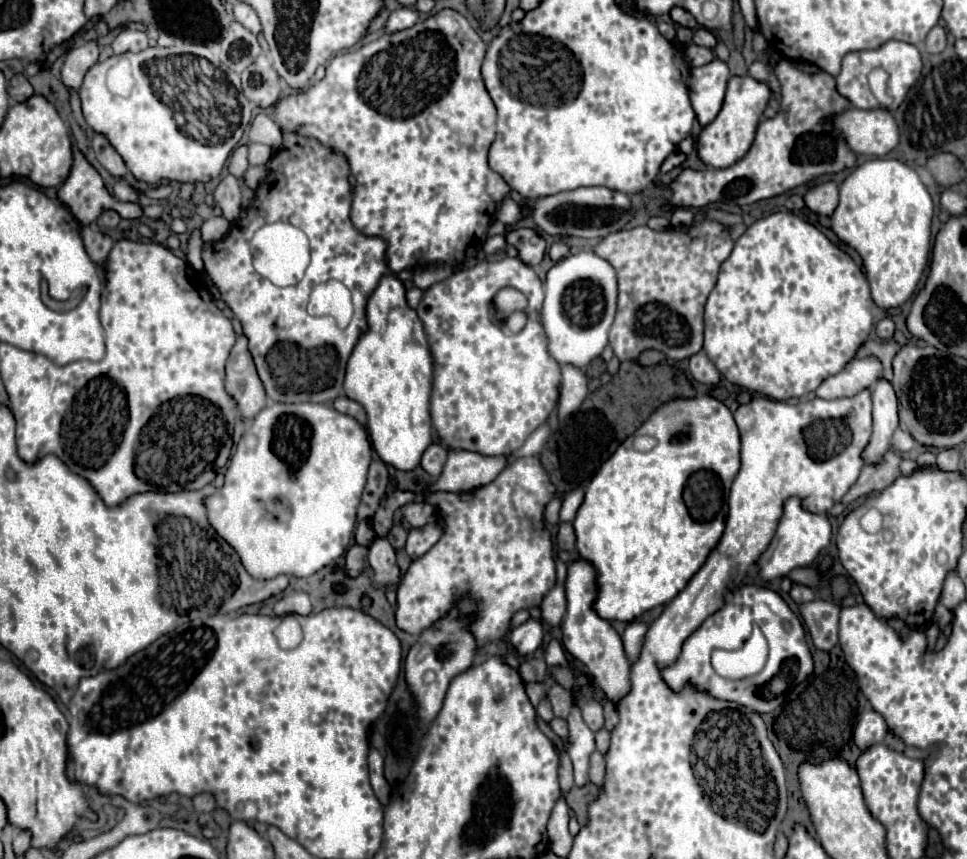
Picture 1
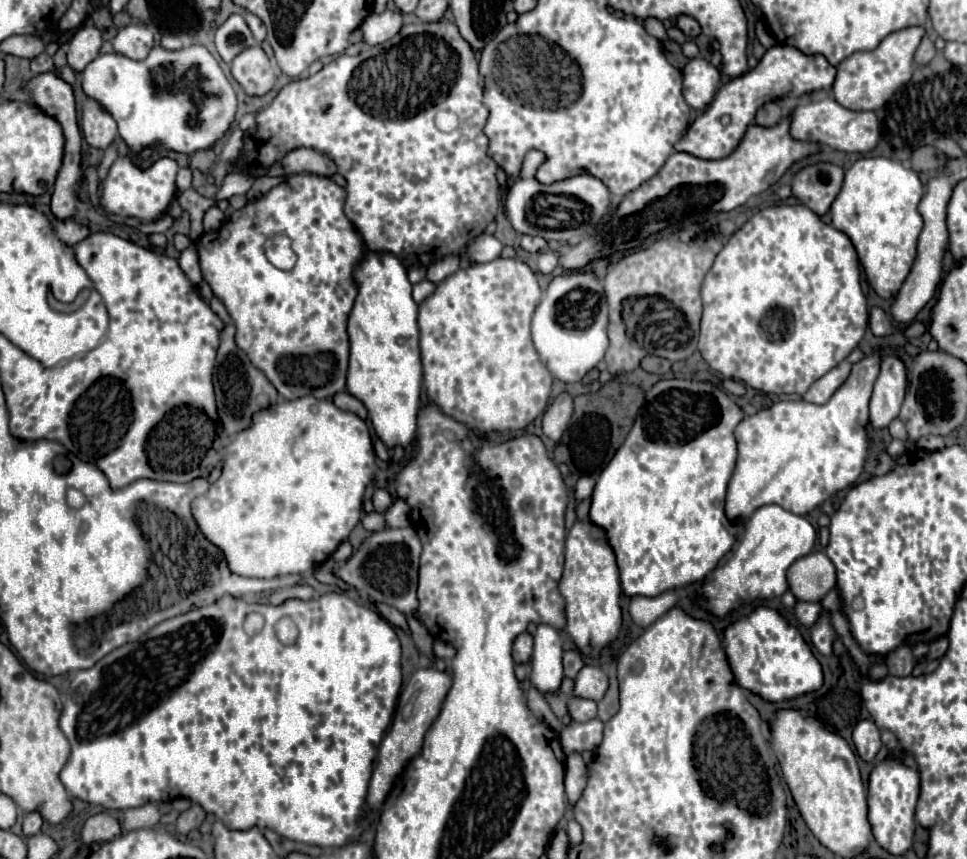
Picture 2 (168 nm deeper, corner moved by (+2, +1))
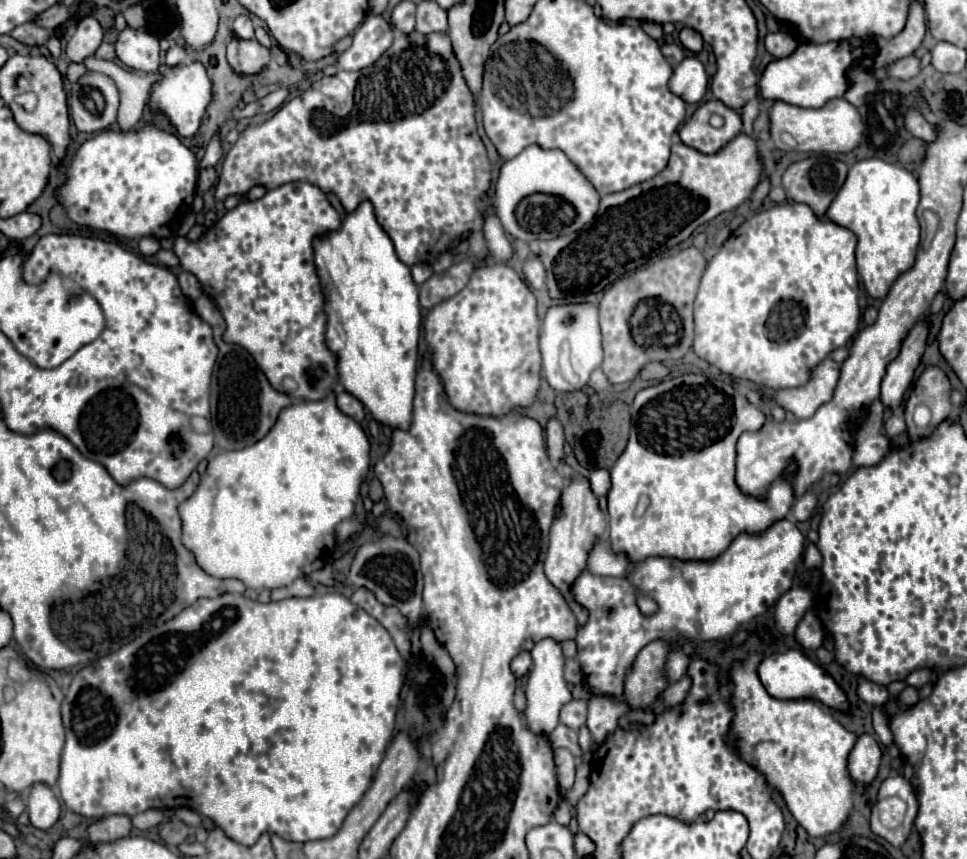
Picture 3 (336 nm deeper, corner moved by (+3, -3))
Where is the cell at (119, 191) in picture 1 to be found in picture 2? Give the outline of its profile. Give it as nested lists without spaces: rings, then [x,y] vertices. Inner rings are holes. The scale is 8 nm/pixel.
[[[129,155],[119,157],[111,167],[107,177],[103,179],[101,187],[101,197],[99,197],[99,205],[111,213],[111,215],[119,215],[119,217],[133,217],[139,219],[141,223],[149,223],[149,221],[157,221],[163,215],[167,215],[167,209],[171,205],[171,201],[175,199],[175,177],[177,177],[177,161],[163,157],[157,159],[151,167],[141,169],[139,165],[133,163],[133,159]]]

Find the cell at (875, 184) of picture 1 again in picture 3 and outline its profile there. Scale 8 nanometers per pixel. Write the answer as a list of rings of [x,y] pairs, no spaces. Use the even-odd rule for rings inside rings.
[[[862,159],[852,165],[846,183],[826,211],[832,223],[850,229],[858,237],[858,276],[867,294],[874,299],[884,299],[892,283],[914,265],[920,241],[920,223],[916,219],[918,201],[920,187],[910,171],[882,159]]]

